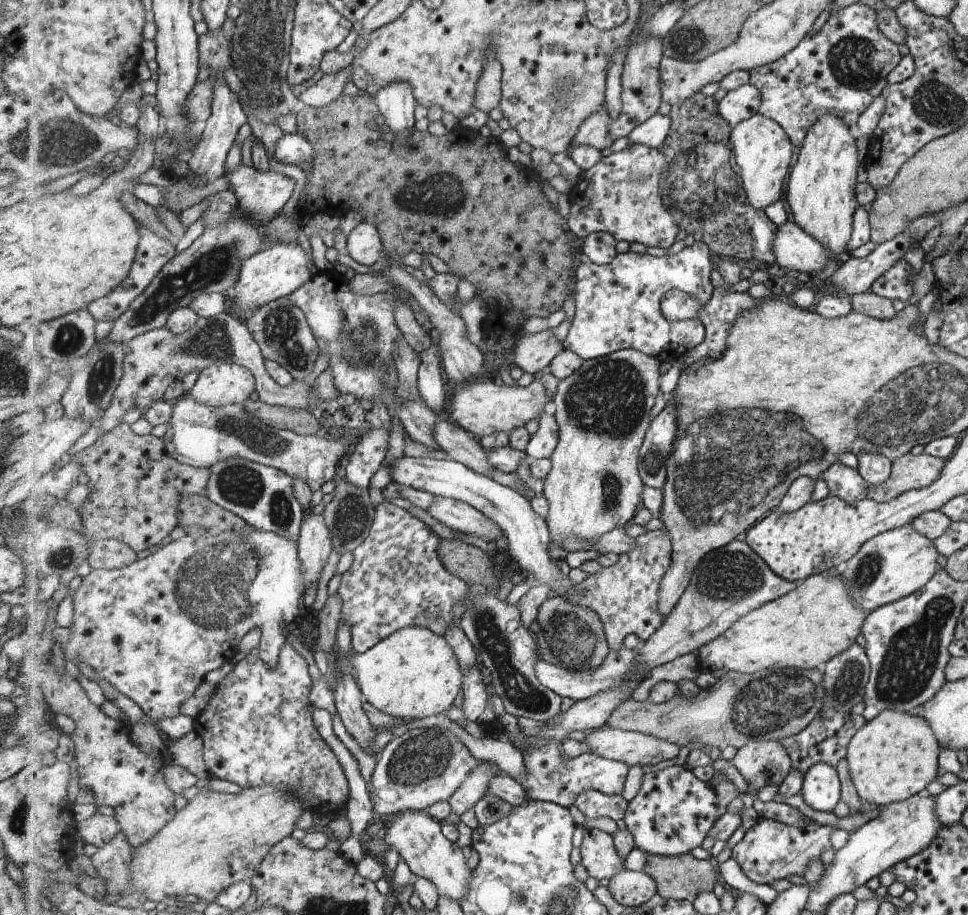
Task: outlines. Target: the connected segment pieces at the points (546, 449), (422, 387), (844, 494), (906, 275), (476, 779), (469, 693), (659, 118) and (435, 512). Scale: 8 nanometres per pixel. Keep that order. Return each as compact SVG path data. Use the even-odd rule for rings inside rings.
M546 413L541 414L537 422L538 428L532 435L526 452L532 460L552 458L560 441L560 426L555 416Z
M421 362L417 370L417 387L421 400L434 412L446 415L444 406L444 390L439 374L440 368L431 364Z
M835 462L825 470L821 478L829 484L830 496L836 495L847 503L856 504L868 497L869 482L864 480L858 469L850 468L847 464Z
M902 257L887 272L875 278L870 290L873 291L873 294L896 304L905 302L913 292L911 288L913 276L911 266Z
M490 761L481 762L481 766L477 766L477 770L473 770L473 774L469 774L469 778L457 788L457 792L448 800L451 802L455 814L461 816L467 810L475 808L477 803L489 793L491 781L497 775L498 767Z
M475 664L467 674L464 674L463 720L477 720L483 714L490 696L488 685L483 685L481 680L481 670Z
M655 114L651 116L647 122L643 122L631 132L628 137L629 142L633 144L642 144L661 150L665 144L665 140L669 138L673 121L670 115Z
M436 496L431 508L427 510L432 517L453 531L494 542L499 536L505 536L501 526L497 526L497 522L487 518L487 515L469 503Z

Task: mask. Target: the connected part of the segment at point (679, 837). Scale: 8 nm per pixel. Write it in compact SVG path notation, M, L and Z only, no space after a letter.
M683 765L667 767L645 774L636 774L630 793L630 803L623 818L634 836L636 846L645 854L659 856L683 856L703 844L712 826L720 819L717 815L719 798L711 782L703 782Z

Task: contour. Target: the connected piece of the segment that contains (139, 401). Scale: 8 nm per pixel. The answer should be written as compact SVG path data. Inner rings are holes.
M230 310L215 317L200 317L195 328L185 334L173 334L173 331L169 330L167 326L139 335L125 346L124 375L114 394L111 406L105 412L105 420L111 422L114 429L115 426L118 426L117 417L123 423L123 416L131 408L139 408L144 413L150 406L162 399L169 385L177 379L182 380L190 372L200 373L211 365L221 363L235 363L249 367L249 370L256 375L256 392L261 401L274 407L308 410L309 406L315 404L315 400L319 400L319 396L311 392L311 388L315 388L315 380L329 366L330 361L328 354L320 349L315 372L304 376L303 380L294 379L289 386L281 386L269 374L260 343L253 338L246 320L240 320Z

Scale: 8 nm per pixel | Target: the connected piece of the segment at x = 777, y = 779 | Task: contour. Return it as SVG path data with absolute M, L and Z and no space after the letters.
M754 738L748 745L738 749L733 764L739 768L739 772L749 780L749 784L757 791L769 786L781 786L792 769L792 758L787 748L780 740Z

